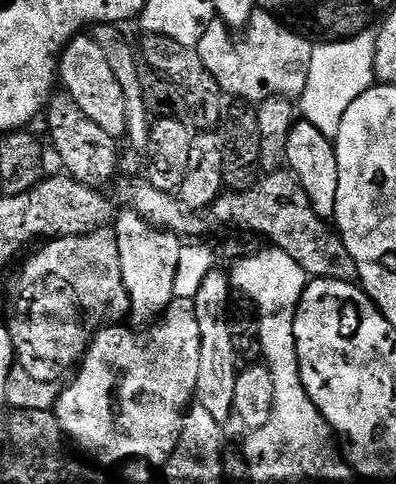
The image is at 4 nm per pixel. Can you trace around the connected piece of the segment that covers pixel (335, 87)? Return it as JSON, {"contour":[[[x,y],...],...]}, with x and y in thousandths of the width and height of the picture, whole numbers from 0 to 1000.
{"contour":[[[914,66],[884,83],[854,91],[801,89],[788,112],[788,130],[773,182],[753,207],[753,223],[765,246],[773,246],[821,283],[843,287],[854,281],[859,252],[879,221],[909,194],[942,180],[949,159],[947,145],[947,87],[952,72]]]}

